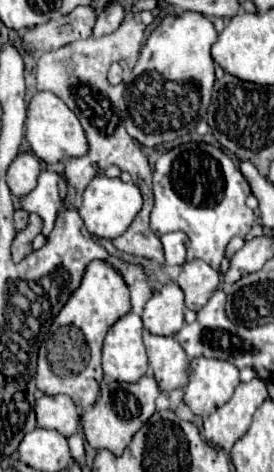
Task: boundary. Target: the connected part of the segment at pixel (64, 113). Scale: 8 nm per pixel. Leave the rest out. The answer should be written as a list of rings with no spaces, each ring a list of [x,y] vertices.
[[[37,92],[31,98],[25,120],[25,140],[29,142],[31,150],[47,164],[55,164],[71,156],[83,156],[87,152],[87,140],[79,124],[79,118],[53,92]]]

